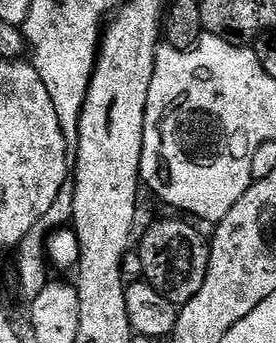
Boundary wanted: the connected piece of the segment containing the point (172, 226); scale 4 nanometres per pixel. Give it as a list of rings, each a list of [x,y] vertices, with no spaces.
[[[180,220],[184,221],[156,221],[145,231],[144,238],[138,241],[144,280],[162,295],[166,295],[166,299],[173,301],[177,307],[194,299],[194,295],[202,291],[210,259],[209,238],[203,237],[191,220]]]

